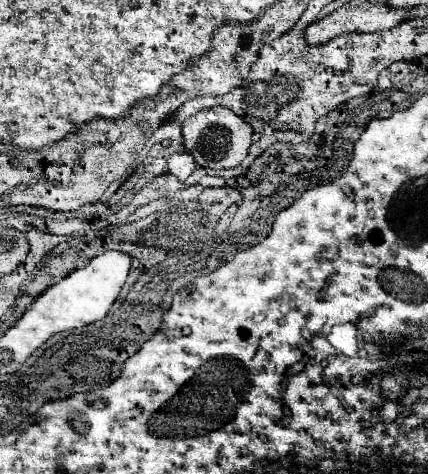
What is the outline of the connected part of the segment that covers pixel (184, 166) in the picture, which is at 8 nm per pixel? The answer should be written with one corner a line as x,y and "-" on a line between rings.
174,153
168,157
168,171
172,175
176,175
180,181
186,181
190,177
190,173
194,171
194,167
196,167
196,163
190,153

